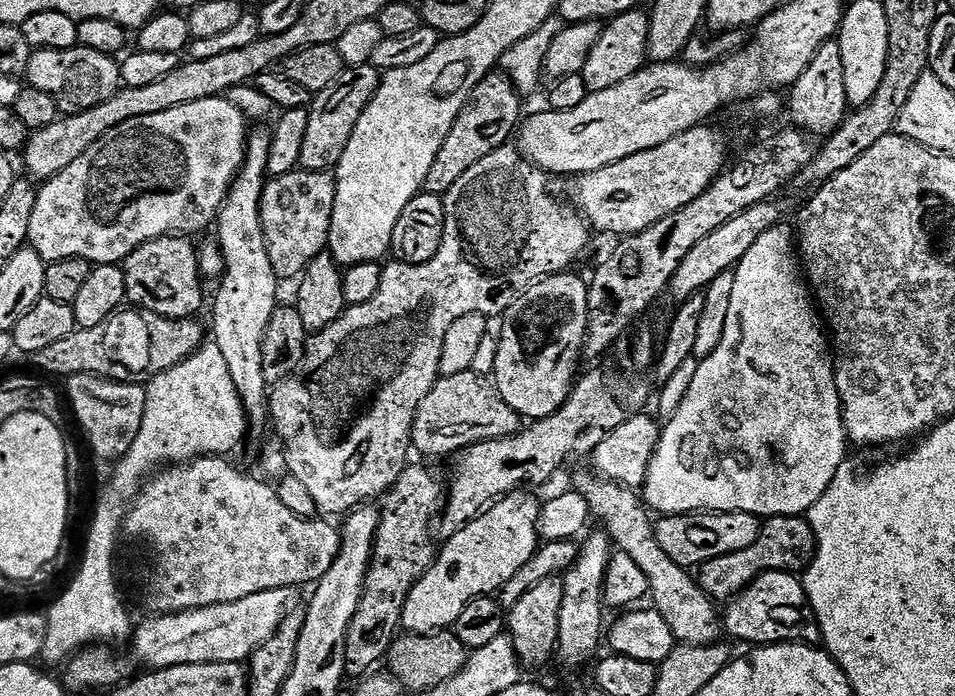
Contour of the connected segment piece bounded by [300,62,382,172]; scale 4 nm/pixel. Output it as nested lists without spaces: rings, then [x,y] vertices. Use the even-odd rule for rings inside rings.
[[[372,63],[354,64],[345,67],[344,73],[326,90],[315,93],[308,108],[310,123],[306,125],[306,142],[302,142],[302,158],[300,168],[305,172],[326,172],[335,169],[342,154],[346,154],[346,146],[350,146],[350,137],[354,135],[354,126],[358,126],[358,118],[370,106],[374,94],[380,89],[382,73]]]

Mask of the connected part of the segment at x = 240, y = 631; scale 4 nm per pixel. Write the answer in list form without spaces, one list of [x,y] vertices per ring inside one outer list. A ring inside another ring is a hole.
[[[279,588],[278,590],[262,590],[258,594],[250,594],[250,598],[242,598],[238,602],[226,602],[225,604],[215,604],[214,606],[206,606],[205,608],[191,608],[185,612],[169,612],[167,614],[152,614],[149,615],[149,620],[144,620],[135,625],[134,641],[136,640],[136,656],[149,669],[154,668],[169,668],[170,666],[182,666],[183,664],[201,664],[202,662],[234,662],[239,664],[247,661],[254,653],[260,649],[261,645],[265,644],[267,640],[280,629],[280,623],[283,622],[284,617],[290,611],[288,603],[292,600],[294,595],[293,589]]]

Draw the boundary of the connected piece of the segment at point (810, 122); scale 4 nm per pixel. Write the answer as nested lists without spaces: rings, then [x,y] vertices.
[[[833,38],[810,58],[810,66],[802,70],[802,78],[790,85],[786,96],[786,108],[792,111],[791,123],[802,132],[807,132],[817,138],[827,137],[835,132],[850,112],[846,98],[846,82],[842,67],[842,50],[839,39]]]

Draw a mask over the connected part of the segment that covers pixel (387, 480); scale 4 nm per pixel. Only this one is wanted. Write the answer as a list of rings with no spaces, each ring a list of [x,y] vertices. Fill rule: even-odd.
[[[512,142],[503,144],[501,148],[494,150],[494,154],[486,154],[482,162],[470,166],[470,170],[466,170],[466,174],[462,174],[462,178],[458,178],[458,182],[454,182],[454,186],[450,186],[446,194],[448,217],[444,223],[442,246],[438,254],[434,254],[430,262],[421,264],[392,262],[392,265],[387,265],[382,274],[382,286],[378,286],[378,294],[374,294],[370,302],[345,307],[341,316],[330,326],[326,326],[321,332],[309,335],[308,347],[304,350],[302,362],[281,384],[271,389],[268,410],[271,423],[273,425],[276,423],[276,432],[281,436],[279,439],[282,441],[287,471],[294,478],[300,479],[306,486],[306,490],[310,490],[310,495],[314,497],[316,507],[321,513],[329,512],[329,514],[324,513],[329,517],[343,517],[353,508],[375,501],[375,496],[383,497],[392,489],[394,482],[398,482],[402,470],[410,463],[408,452],[410,453],[412,448],[412,427],[414,418],[418,414],[418,406],[422,406],[422,398],[430,394],[430,390],[441,377],[442,342],[446,342],[446,334],[458,318],[466,318],[466,314],[475,312],[489,318],[503,317],[508,308],[514,306],[516,299],[532,284],[544,279],[545,276],[554,276],[558,272],[571,269],[572,263],[583,254],[584,247],[588,244],[590,225],[571,203],[563,204],[548,193],[548,180],[550,180],[549,173],[532,163]]]

